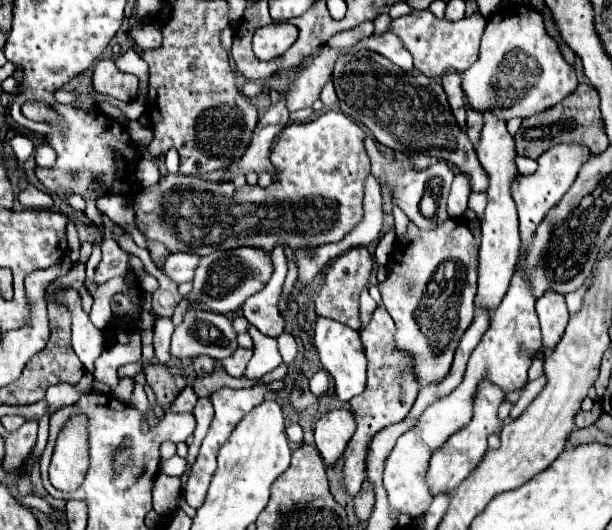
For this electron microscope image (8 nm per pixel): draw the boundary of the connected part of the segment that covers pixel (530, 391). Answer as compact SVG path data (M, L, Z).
M539 376L537 380L531 380L531 382L527 382L527 386L521 390L521 398L519 398L519 402L513 406L513 410L511 410L511 418L517 418L531 402L533 402L533 398L543 390L543 386L545 386L545 376Z

